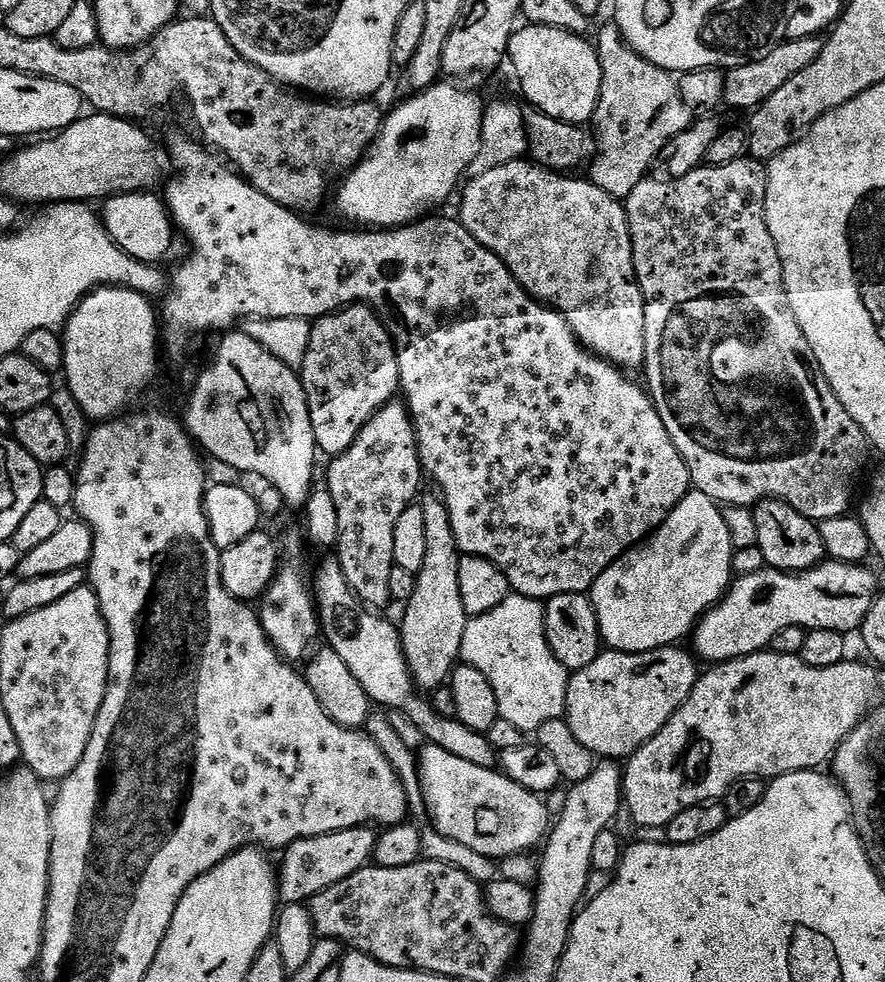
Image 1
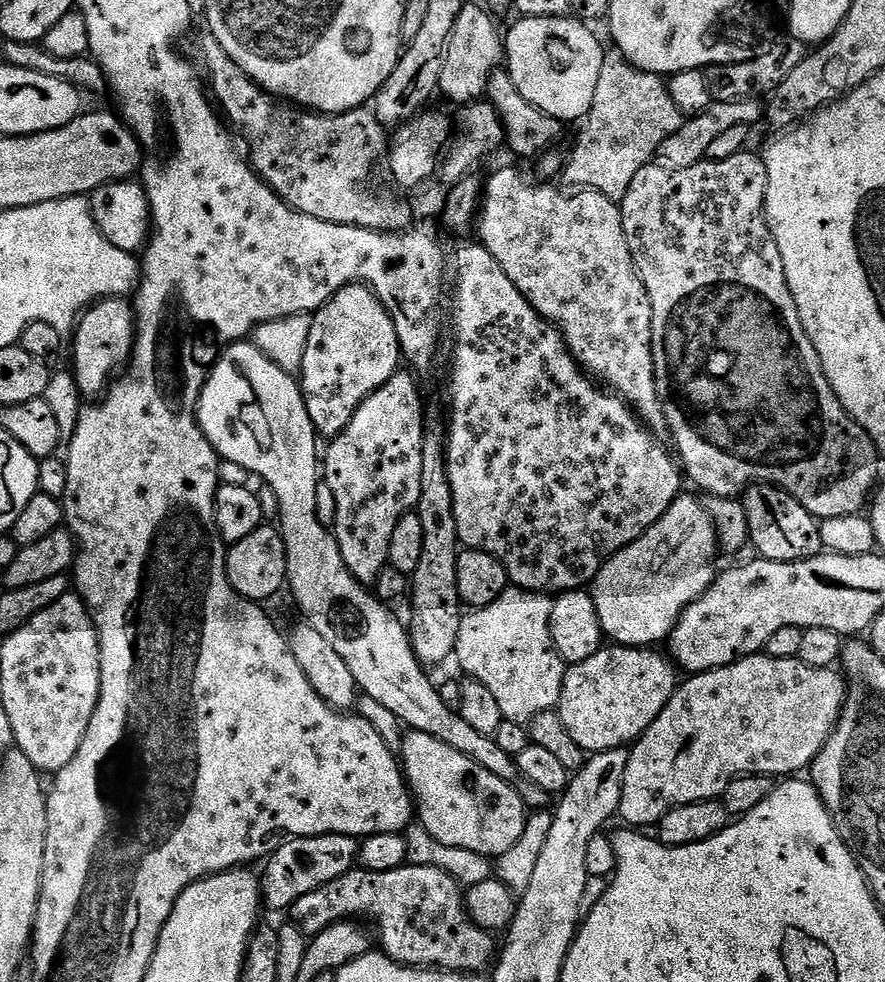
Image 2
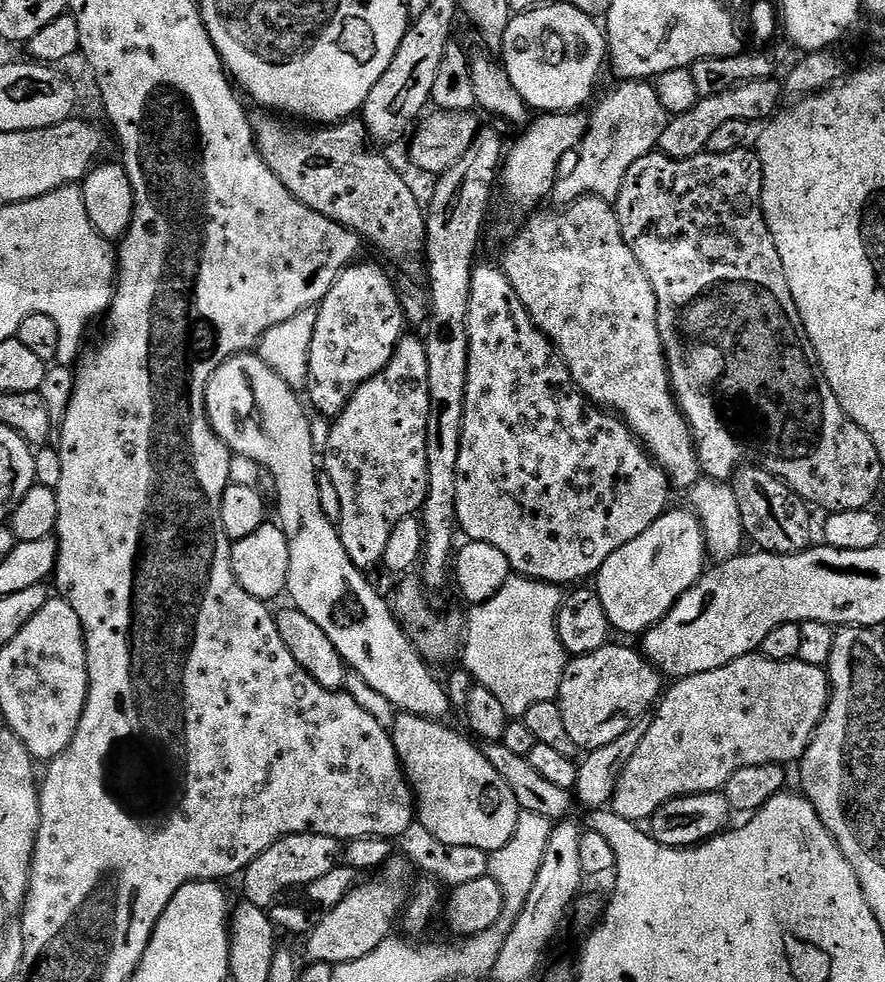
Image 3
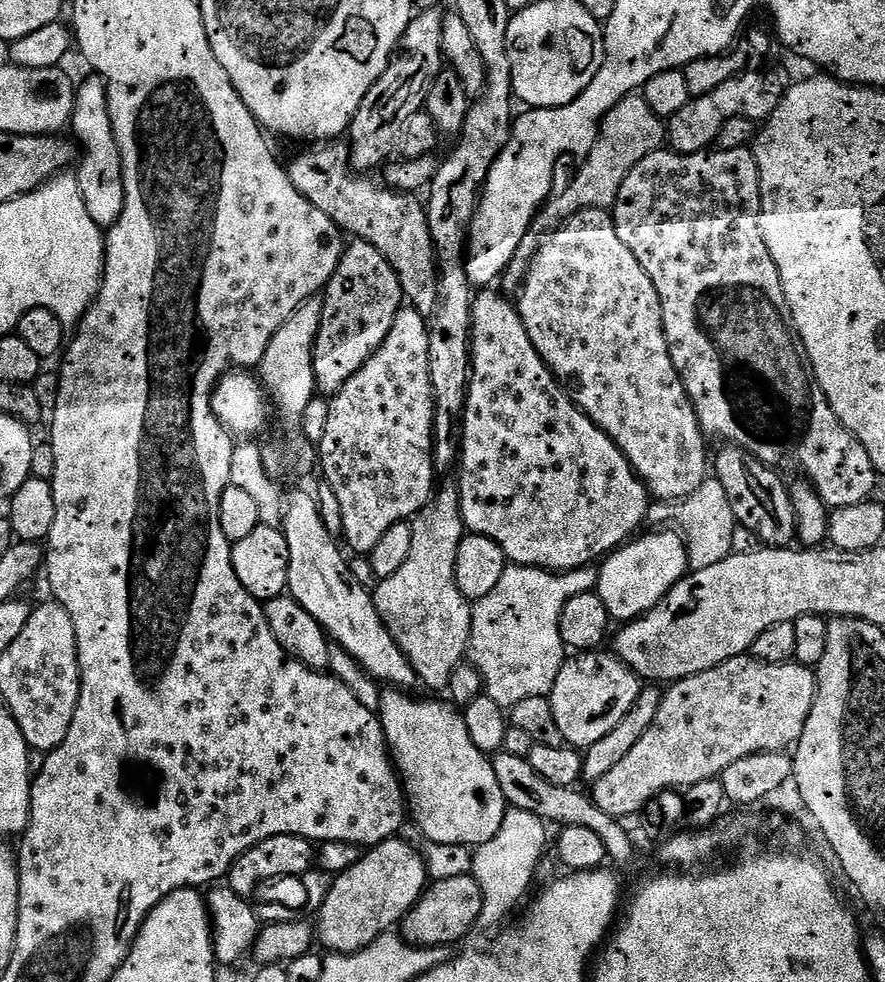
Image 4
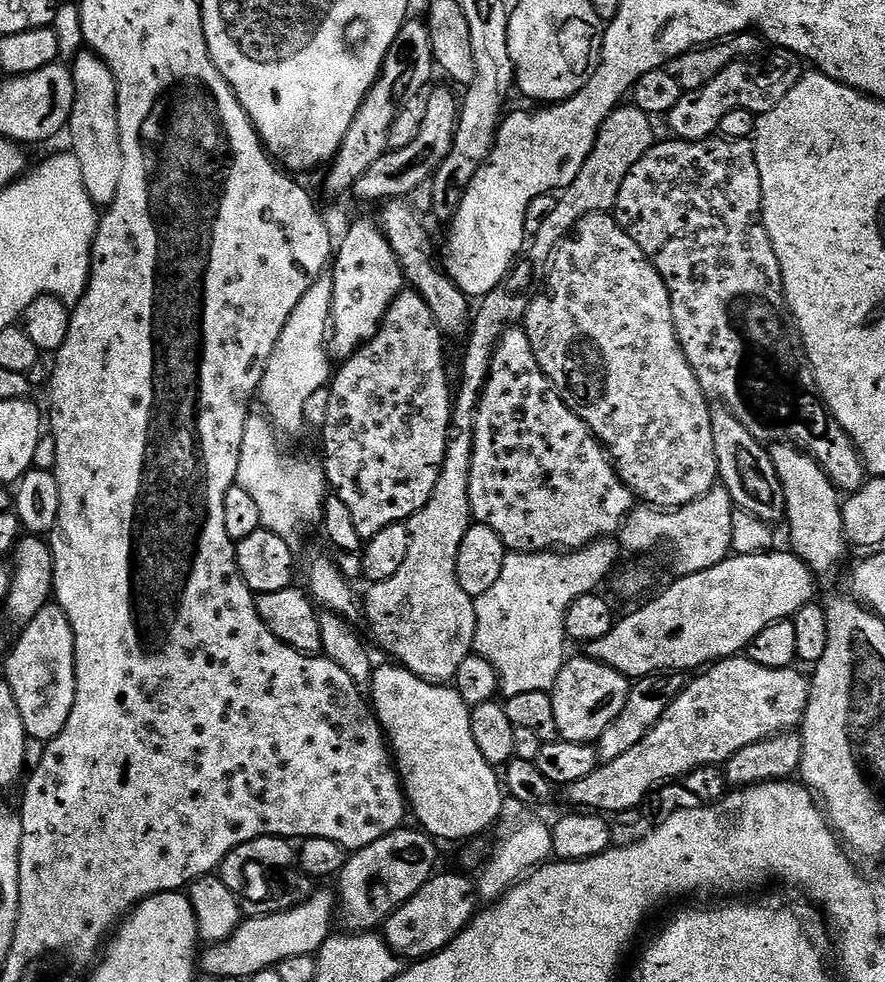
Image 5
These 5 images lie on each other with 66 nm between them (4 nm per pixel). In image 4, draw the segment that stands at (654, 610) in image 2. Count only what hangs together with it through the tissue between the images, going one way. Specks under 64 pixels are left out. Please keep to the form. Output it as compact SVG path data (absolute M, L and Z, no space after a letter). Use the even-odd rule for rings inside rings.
M652 530L649 536L644 535L637 535L627 541L599 565L598 591L602 602L606 602L606 610L613 621L637 620L661 604L673 586L690 571L688 546L679 531Z

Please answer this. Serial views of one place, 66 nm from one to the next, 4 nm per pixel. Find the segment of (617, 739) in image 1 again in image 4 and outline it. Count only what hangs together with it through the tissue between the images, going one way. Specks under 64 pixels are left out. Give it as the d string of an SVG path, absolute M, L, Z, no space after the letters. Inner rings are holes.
M593 650L569 655L554 678L551 702L558 730L562 730L565 745L587 750L601 738L606 738L638 702L642 681L636 671L622 663L611 651Z

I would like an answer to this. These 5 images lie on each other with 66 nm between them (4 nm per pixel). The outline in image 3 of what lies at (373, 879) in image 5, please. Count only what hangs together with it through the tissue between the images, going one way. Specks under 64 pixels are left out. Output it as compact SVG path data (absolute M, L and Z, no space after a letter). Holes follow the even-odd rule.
M404 858L387 860L378 875L369 884L361 883L351 888L334 906L332 912L328 912L318 922L313 932L307 933L308 957L313 964L345 964L346 962L358 962L358 958L366 958L378 946L382 946L384 940L393 935L392 927L397 927L401 919L404 905L410 895L409 889L404 889L404 883L408 880L410 865Z

